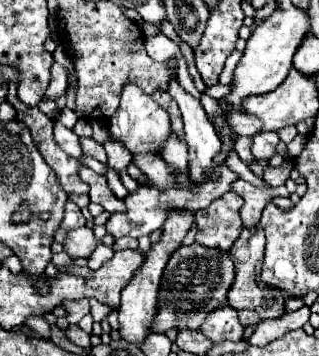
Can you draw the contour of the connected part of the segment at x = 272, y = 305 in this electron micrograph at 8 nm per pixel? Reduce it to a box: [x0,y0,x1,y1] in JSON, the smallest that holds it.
[227,223,285,325]

